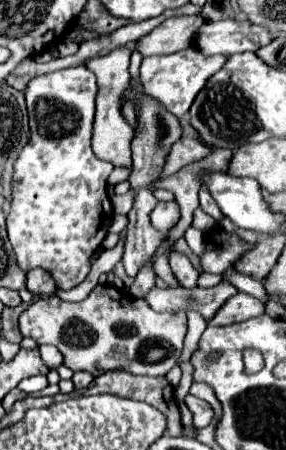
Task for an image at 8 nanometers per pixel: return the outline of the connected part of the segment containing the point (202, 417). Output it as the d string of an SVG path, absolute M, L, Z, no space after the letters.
M192 394L186 396L186 404L194 412L194 426L196 428L204 428L204 426L210 424L210 420L212 420L212 408L210 408L210 404L206 404L204 400L200 400L200 398L192 396Z

